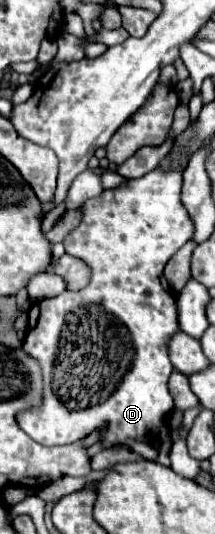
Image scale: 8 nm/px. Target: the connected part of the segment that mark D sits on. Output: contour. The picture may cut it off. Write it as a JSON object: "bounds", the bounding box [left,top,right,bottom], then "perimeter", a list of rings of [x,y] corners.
{"bounds":[17,169,193,467],"perimeter":[[[155,169],[155,171],[147,173],[141,179],[127,181],[119,189],[103,191],[99,197],[93,197],[93,199],[85,201],[85,205],[83,205],[83,217],[81,217],[79,227],[75,227],[63,239],[65,253],[69,253],[73,257],[79,257],[83,263],[89,265],[89,269],[91,269],[91,281],[81,291],[63,291],[61,295],[57,295],[53,299],[37,301],[31,307],[31,311],[29,311],[31,313],[31,321],[29,321],[29,331],[27,331],[25,341],[23,341],[23,351],[27,351],[27,355],[35,357],[35,361],[41,367],[41,373],[43,373],[43,399],[41,399],[41,405],[39,407],[31,407],[31,409],[19,411],[17,423],[19,423],[19,427],[33,441],[37,441],[41,445],[69,445],[69,443],[75,443],[79,439],[89,437],[93,431],[101,431],[103,449],[123,447],[123,449],[129,449],[129,451],[141,455],[143,459],[151,459],[151,461],[157,461],[157,463],[161,463],[165,467],[171,467],[169,453],[171,453],[171,447],[173,447],[173,439],[171,439],[169,427],[165,425],[165,419],[169,417],[169,413],[173,409],[173,399],[171,399],[171,395],[167,391],[167,381],[169,381],[169,375],[173,371],[173,365],[169,361],[165,343],[167,343],[167,339],[175,331],[179,331],[179,327],[177,327],[177,305],[175,305],[175,299],[173,299],[173,295],[169,291],[167,279],[163,277],[163,271],[169,259],[193,237],[191,219],[189,219],[185,207],[181,205],[181,183],[183,183],[183,169],[177,169],[177,171],[171,171],[171,173],[163,173],[163,171]]]}

